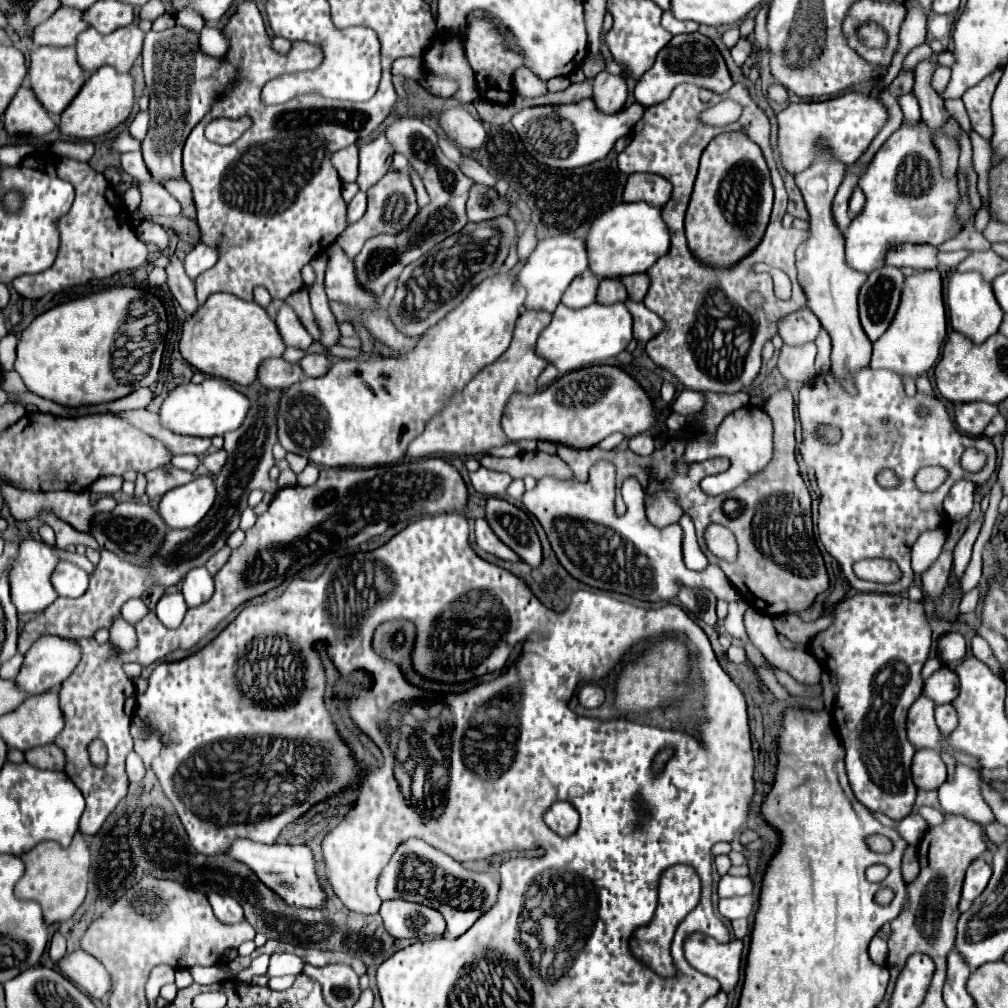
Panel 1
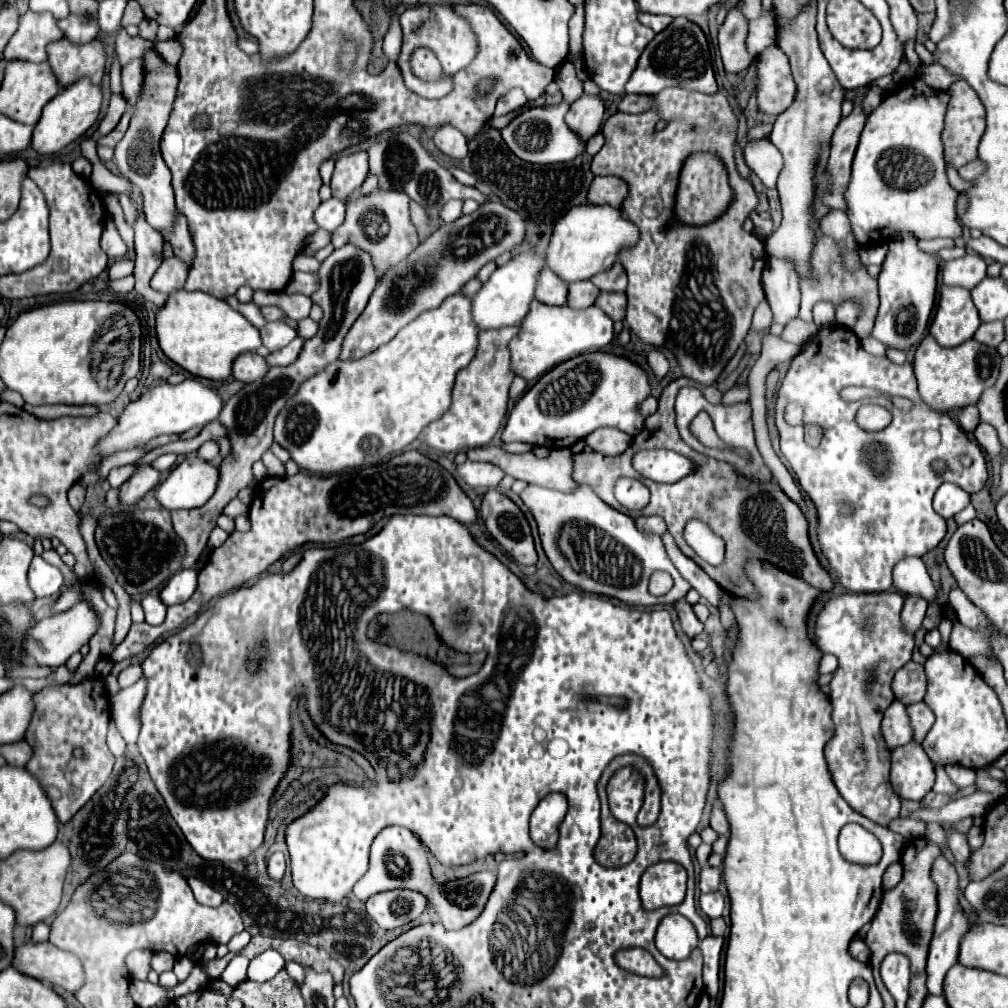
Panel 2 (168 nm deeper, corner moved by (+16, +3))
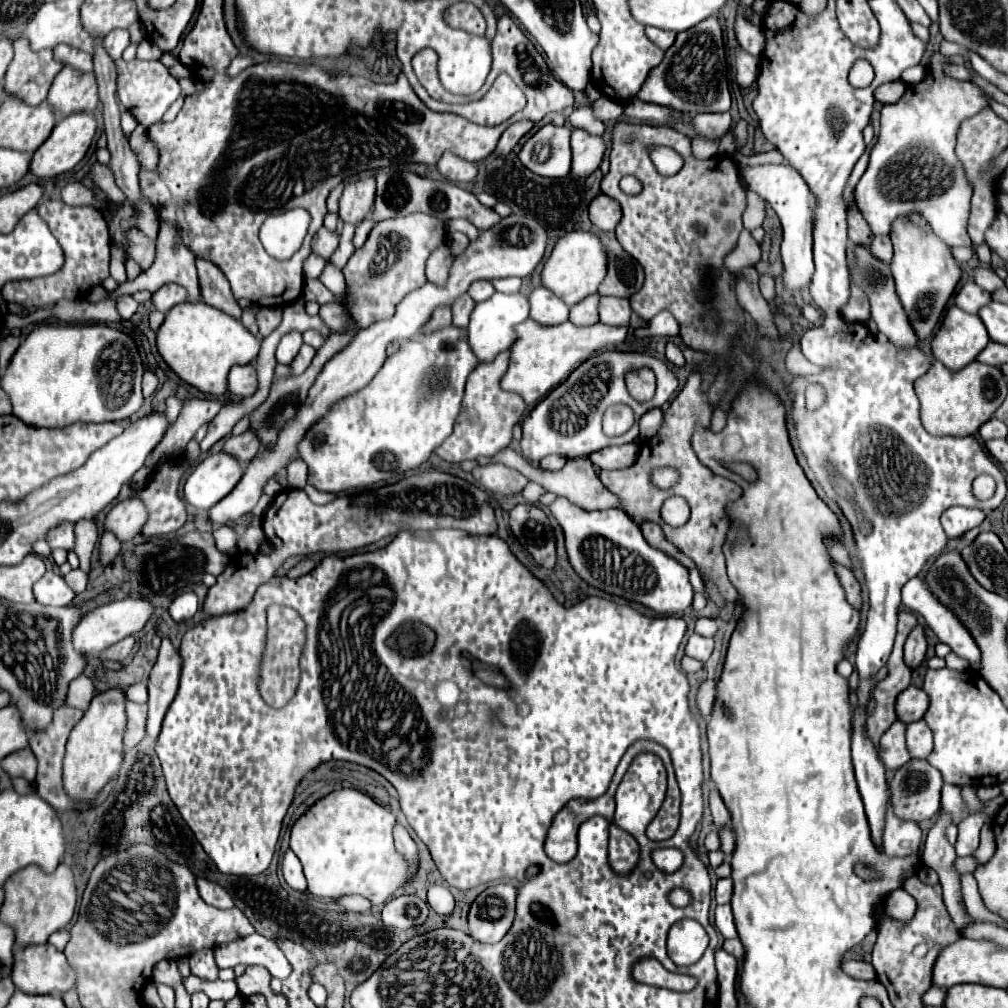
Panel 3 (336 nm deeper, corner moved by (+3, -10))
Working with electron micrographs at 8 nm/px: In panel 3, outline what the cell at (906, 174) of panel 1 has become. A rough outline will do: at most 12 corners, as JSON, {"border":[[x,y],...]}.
{"border":[[943,73],[883,105],[855,187],[875,235],[919,213],[949,247],[971,191],[955,157],[963,119],[989,105]]}

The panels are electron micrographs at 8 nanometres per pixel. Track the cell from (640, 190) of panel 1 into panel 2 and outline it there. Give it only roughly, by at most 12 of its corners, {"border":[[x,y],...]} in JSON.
{"border":[[598,176],[588,202],[620,206],[628,186],[616,176]]}

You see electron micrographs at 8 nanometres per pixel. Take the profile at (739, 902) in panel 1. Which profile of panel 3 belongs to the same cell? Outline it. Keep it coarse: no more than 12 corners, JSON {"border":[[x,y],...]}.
{"border":[[717,905],[715,925],[725,939],[737,937],[731,905]]}

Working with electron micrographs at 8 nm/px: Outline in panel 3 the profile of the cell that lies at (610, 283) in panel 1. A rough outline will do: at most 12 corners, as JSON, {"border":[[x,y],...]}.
{"border":[[589,295],[571,307],[569,321],[593,325],[599,321],[601,295]]}

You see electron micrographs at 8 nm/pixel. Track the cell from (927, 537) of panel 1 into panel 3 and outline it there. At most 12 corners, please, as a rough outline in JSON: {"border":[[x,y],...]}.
{"border":[[925,579],[905,583],[903,605],[919,613],[953,653],[981,659],[971,633]]}

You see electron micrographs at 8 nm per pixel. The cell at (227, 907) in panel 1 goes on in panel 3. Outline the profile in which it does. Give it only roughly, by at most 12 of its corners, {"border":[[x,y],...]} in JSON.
{"border":[[197,879],[201,899],[217,909],[231,909],[233,899],[221,885]]}

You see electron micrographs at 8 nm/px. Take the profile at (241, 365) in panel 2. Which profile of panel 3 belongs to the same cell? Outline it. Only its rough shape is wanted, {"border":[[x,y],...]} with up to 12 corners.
{"border":[[253,365],[229,371],[229,393],[251,397],[257,391]]}

